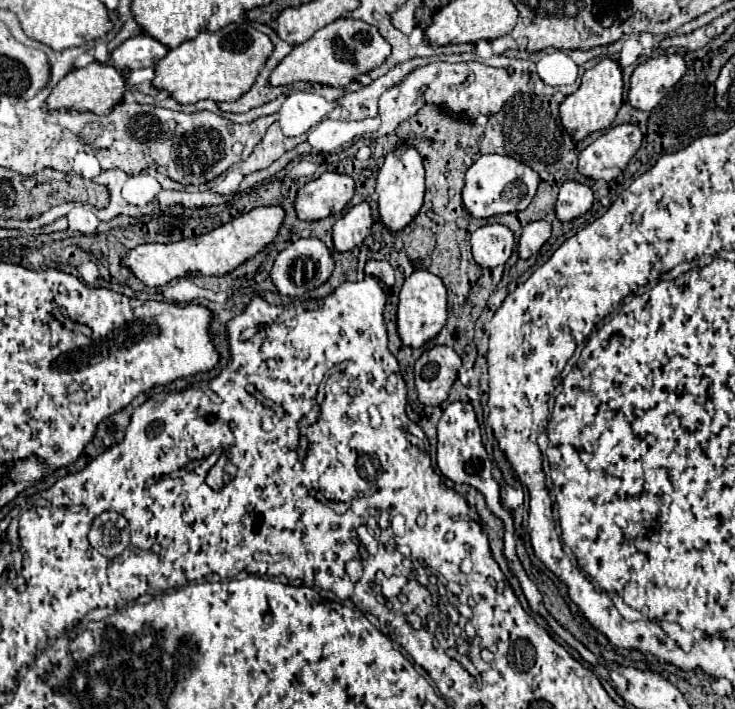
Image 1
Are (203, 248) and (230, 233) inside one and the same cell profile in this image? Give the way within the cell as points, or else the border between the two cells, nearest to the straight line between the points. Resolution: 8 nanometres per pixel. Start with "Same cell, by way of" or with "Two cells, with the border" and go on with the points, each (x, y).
Same cell, by way of (220, 247)

